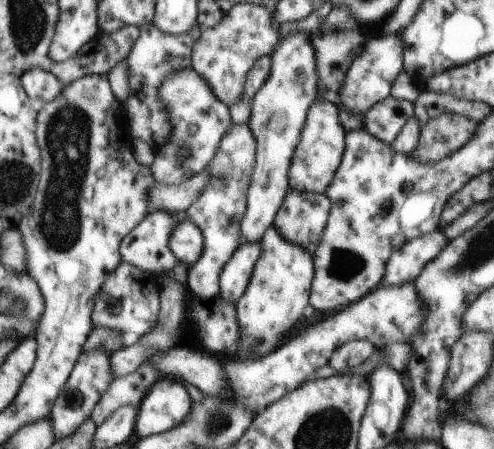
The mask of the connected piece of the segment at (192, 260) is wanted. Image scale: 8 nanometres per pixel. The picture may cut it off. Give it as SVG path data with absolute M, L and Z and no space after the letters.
M187 217L182 218L170 238L170 250L174 250L180 262L188 266L196 264L205 252L205 236L202 230Z

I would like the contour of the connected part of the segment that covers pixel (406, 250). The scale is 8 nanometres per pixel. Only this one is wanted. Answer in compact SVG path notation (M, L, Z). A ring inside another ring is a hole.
M441 230L410 240L400 252L392 254L382 285L400 286L406 282L414 282L424 266L432 262L448 246L448 242L450 240L444 238Z

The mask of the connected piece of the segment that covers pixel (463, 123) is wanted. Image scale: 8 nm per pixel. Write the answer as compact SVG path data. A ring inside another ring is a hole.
M444 112L421 127L418 146L410 156L422 161L422 164L440 162L474 140L478 124L478 120L470 120L462 114Z

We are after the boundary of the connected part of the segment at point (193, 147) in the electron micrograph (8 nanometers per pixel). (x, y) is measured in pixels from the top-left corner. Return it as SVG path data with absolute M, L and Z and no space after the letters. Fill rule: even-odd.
M184 68L184 70L172 72L170 76L166 76L166 82L162 84L162 88L158 88L158 98L164 104L164 108L168 112L168 122L172 124L175 131L170 144L160 144L158 148L154 149L154 162L150 168L153 169L158 183L163 185L182 184L197 175L198 172L204 171L213 162L221 148L222 139L229 134L230 128L233 127L232 114L229 112L228 105L222 104L222 101L218 100L205 77L198 76L193 68ZM186 148L190 148L190 152L188 152L188 156L182 156L182 152Z

